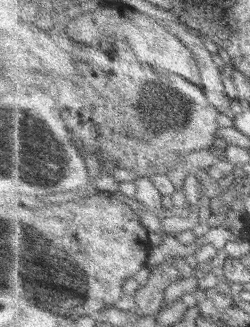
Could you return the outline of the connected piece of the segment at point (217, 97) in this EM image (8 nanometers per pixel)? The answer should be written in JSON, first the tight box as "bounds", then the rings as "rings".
{"bounds":[164,20,232,113],"rings":[[[168,20],[164,21],[164,25],[168,26],[194,51],[202,70],[202,87],[209,96],[210,102],[224,113],[224,110],[232,104],[232,99],[226,93],[223,69],[214,62],[214,56],[206,48],[202,35],[192,34],[190,30],[186,30],[180,24]]]}

